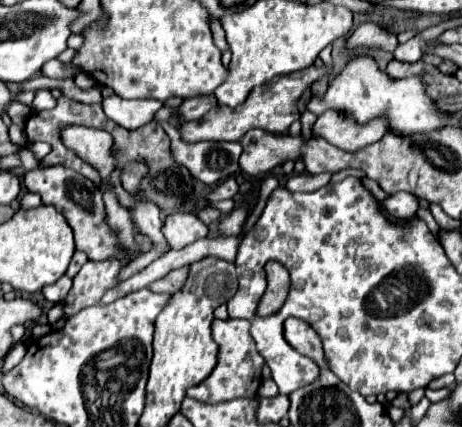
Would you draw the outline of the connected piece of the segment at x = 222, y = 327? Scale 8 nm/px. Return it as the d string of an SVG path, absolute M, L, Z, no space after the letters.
M213 320L213 340L219 344L219 362L211 376L203 380L203 384L197 384L187 390L191 398L215 404L233 398L251 398L257 394L257 388L261 384L261 368L265 360L255 348L255 342L249 334L249 326L251 324L247 320Z

